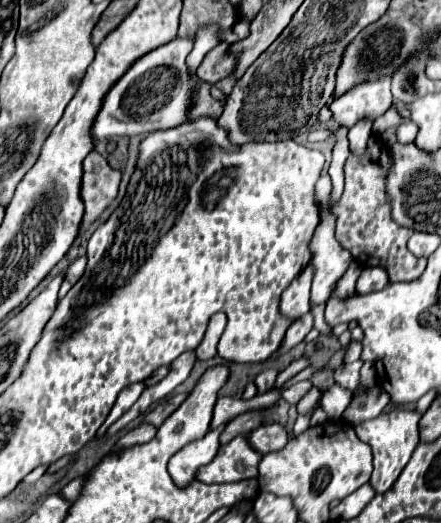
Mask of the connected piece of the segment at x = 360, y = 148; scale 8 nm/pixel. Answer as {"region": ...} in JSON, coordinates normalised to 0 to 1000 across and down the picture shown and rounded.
{"region":[[[823,226],[823,229],[814,229],[800,245],[791,245],[796,291],[814,294],[814,291],[828,291],[828,287],[832,287],[832,268],[837,268],[837,260],[841,260],[841,241],[846,241],[846,229]]]}

